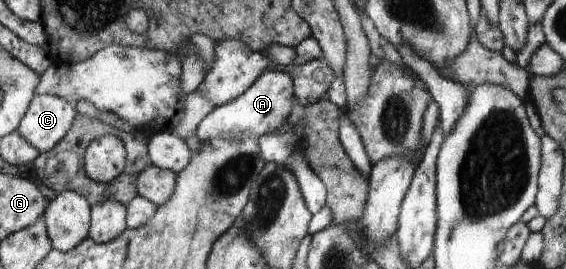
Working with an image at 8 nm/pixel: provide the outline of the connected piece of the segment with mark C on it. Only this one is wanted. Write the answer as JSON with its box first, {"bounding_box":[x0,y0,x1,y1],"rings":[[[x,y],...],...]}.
{"bounding_box":[18,94,77,153],"rings":[[[35,94],[18,125],[18,134],[35,146],[39,153],[48,152],[68,134],[77,113],[64,98]]]}

